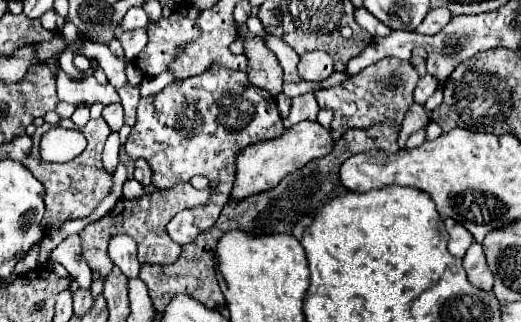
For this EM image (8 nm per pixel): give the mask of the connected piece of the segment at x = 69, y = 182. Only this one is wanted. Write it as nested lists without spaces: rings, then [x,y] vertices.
[[[103,117],[99,119],[89,119],[89,123],[85,127],[75,127],[71,119],[61,119],[59,123],[65,129],[79,129],[85,139],[87,139],[87,147],[81,155],[77,155],[75,159],[67,161],[67,163],[45,163],[39,157],[39,139],[45,131],[49,131],[49,125],[43,123],[41,127],[37,127],[37,131],[33,133],[33,147],[31,153],[21,161],[45,187],[45,217],[43,217],[43,229],[51,229],[61,225],[67,219],[83,219],[89,213],[93,213],[93,209],[103,201],[103,197],[109,193],[111,189],[111,179],[113,175],[107,175],[101,167],[101,151],[105,145],[105,139],[109,137],[109,125],[105,123]]]

